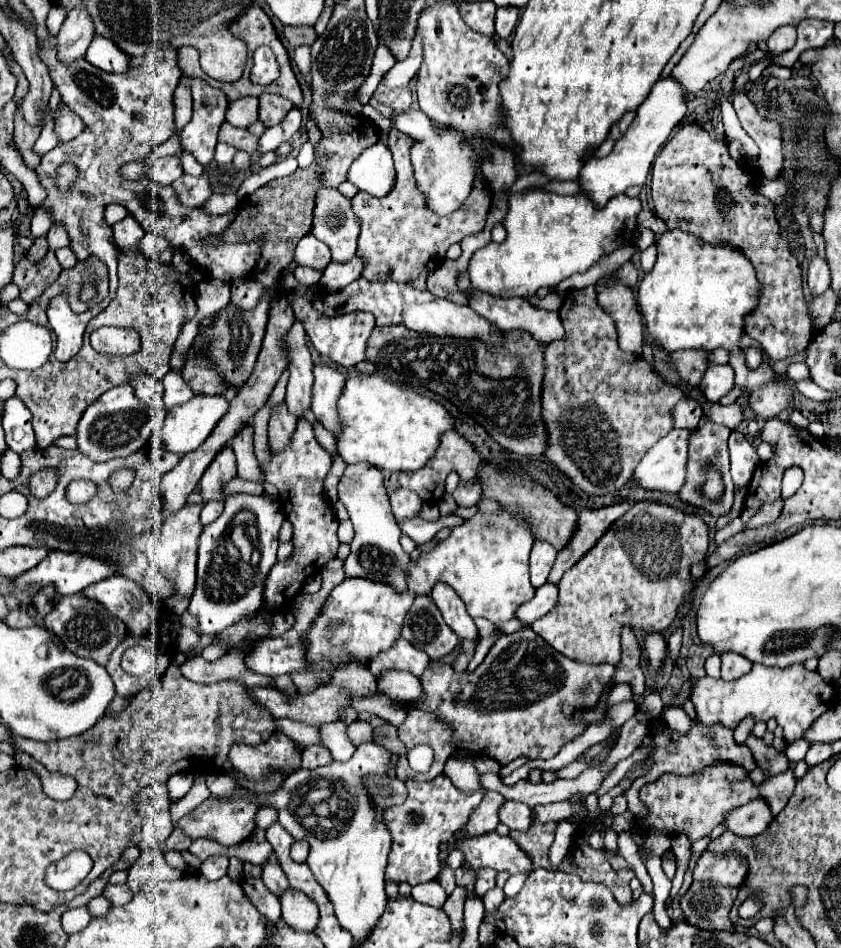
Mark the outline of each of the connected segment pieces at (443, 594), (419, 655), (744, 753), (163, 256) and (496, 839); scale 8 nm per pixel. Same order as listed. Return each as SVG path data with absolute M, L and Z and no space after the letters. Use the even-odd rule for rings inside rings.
M444 584L434 586L430 598L442 612L444 622L456 632L460 640L478 640L478 628L474 620L468 616L468 612L464 610L464 602L460 602L460 596L456 596L452 588Z
M400 636L400 638L396 638L396 642L392 644L390 650L378 652L376 656L370 656L368 668L374 676L382 674L388 668L406 670L406 672L412 672L414 676L420 676L428 662L430 662L428 654L424 654L422 650L416 650L408 640L404 640Z
M696 722L692 726L692 732L688 736L680 736L668 728L662 728L660 734L654 732L654 742L658 744L658 748L650 754L650 760L654 760L654 768L650 770L650 774L646 774L644 778L634 780L632 788L624 794L628 798L628 810L636 816L636 818L646 818L648 816L648 808L646 804L640 800L640 788L656 782L660 776L664 774L678 774L678 776L692 776L692 774L700 774L700 770L714 766L716 762L730 762L736 766L742 766L744 770L754 770L756 762L752 762L752 752L748 750L748 746L738 746L732 738L732 730L724 730L724 726L700 726L700 722ZM714 732L714 738L710 738L708 734Z
M142 236L138 242L140 252L156 262L164 262L170 264L172 262L172 246L162 238L162 236Z
M490 832L476 838L466 838L460 842L458 850L462 850L474 868L494 868L510 874L532 872L532 858L510 836Z

